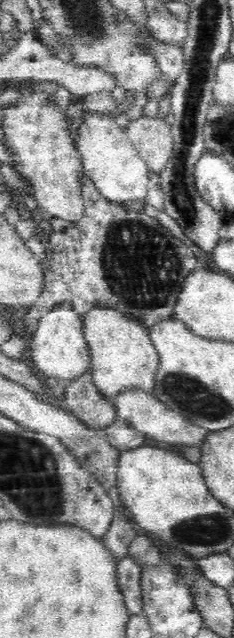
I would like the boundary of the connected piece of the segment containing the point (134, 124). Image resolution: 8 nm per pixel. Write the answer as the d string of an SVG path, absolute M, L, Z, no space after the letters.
M142 112L137 119L129 119L125 130L150 171L159 174L173 147L170 124L159 116L150 117Z

